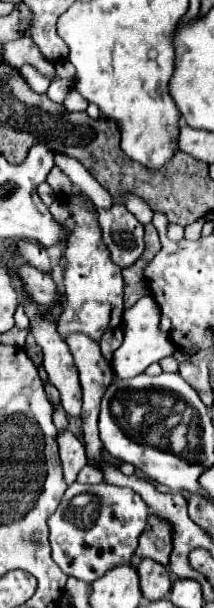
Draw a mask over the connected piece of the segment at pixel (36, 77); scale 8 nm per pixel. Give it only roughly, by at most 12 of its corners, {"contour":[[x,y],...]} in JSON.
{"contour":[[23,66],[21,72],[35,92],[45,94],[49,80],[33,66]]}

